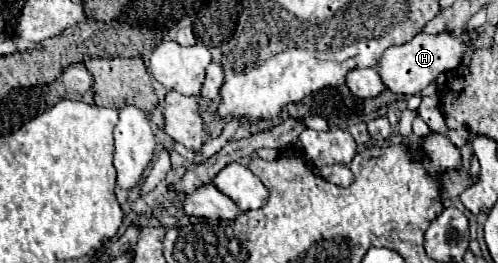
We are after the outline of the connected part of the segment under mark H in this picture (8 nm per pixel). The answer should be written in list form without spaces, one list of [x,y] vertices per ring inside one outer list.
[[[461,30],[461,32],[439,32],[439,34],[417,34],[411,42],[403,46],[391,46],[383,52],[383,58],[379,62],[379,74],[383,84],[403,96],[413,96],[419,94],[423,88],[433,84],[439,74],[457,70],[463,54],[467,52],[471,40],[473,40],[473,30]]]

